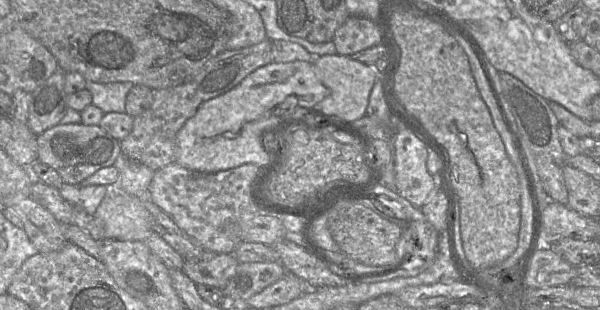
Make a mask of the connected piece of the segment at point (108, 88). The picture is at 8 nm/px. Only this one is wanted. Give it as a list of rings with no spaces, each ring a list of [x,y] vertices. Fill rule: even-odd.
[[[87,81],[86,89],[92,94],[92,105],[104,113],[124,113],[126,97],[134,86],[131,82],[95,83]]]

